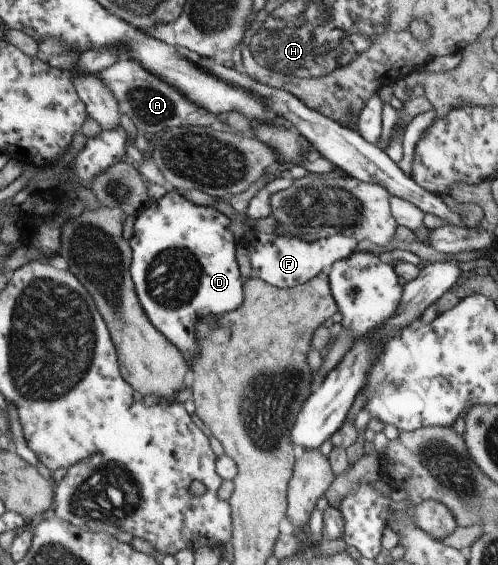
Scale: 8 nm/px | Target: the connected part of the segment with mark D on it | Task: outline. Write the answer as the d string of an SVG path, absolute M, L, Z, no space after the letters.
M178 188L168 191L159 199L151 200L136 216L134 222L134 233L129 239L133 250L132 264L130 265L131 277L137 292L143 312L150 319L150 322L162 333L174 346L181 350L184 358L189 364L189 368L194 365L194 360L200 356L201 348L198 348L198 338L196 336L196 324L198 318L206 316L220 316L230 311L235 311L243 303L244 278L240 275L238 260L236 259L236 245L234 232L232 231L232 222L226 215L218 211L214 206L198 205L184 197L184 194Z

